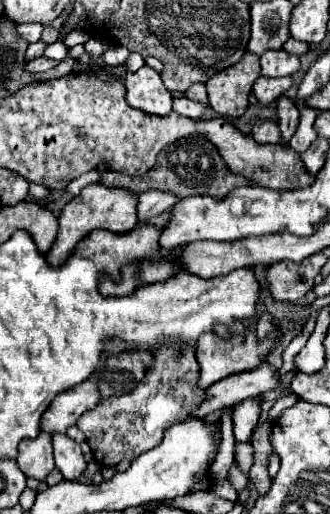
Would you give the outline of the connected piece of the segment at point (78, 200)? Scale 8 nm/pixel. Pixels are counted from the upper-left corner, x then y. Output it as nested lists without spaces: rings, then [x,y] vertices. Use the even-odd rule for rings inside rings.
[[[93,183],[93,185],[85,187],[77,197],[73,197],[63,207],[63,211],[59,215],[59,233],[47,255],[47,263],[51,267],[63,265],[75,251],[77,243],[95,229],[107,229],[111,233],[127,233],[127,231],[135,229],[135,225],[137,225],[135,207],[137,207],[137,195],[133,195],[129,191],[109,189],[109,187],[103,187],[101,183]]]

